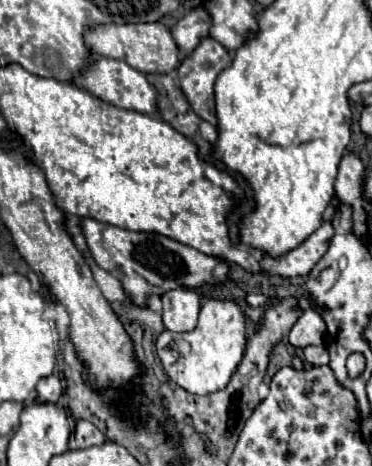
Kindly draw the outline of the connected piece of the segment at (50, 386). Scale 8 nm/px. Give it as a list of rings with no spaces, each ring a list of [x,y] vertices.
[[[51,374],[51,376],[43,378],[43,380],[39,380],[39,384],[37,384],[37,400],[57,404],[57,400],[61,396],[61,390],[63,390],[61,380],[55,374]]]

